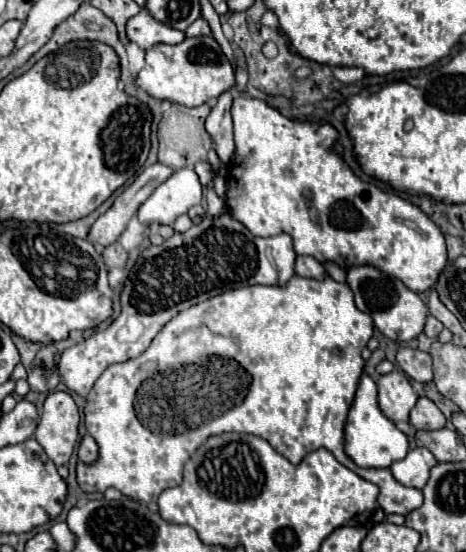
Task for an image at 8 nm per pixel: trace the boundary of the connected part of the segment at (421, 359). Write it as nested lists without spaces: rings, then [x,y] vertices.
[[[401,347],[397,351],[397,363],[405,375],[409,375],[415,381],[427,383],[433,379],[433,363],[429,353],[411,349],[411,347]]]

